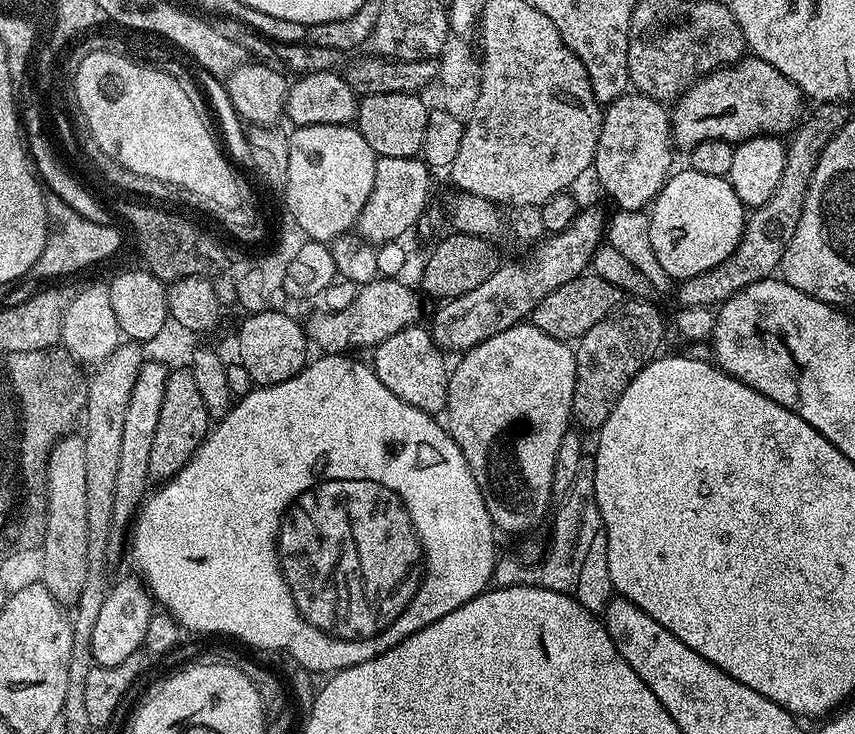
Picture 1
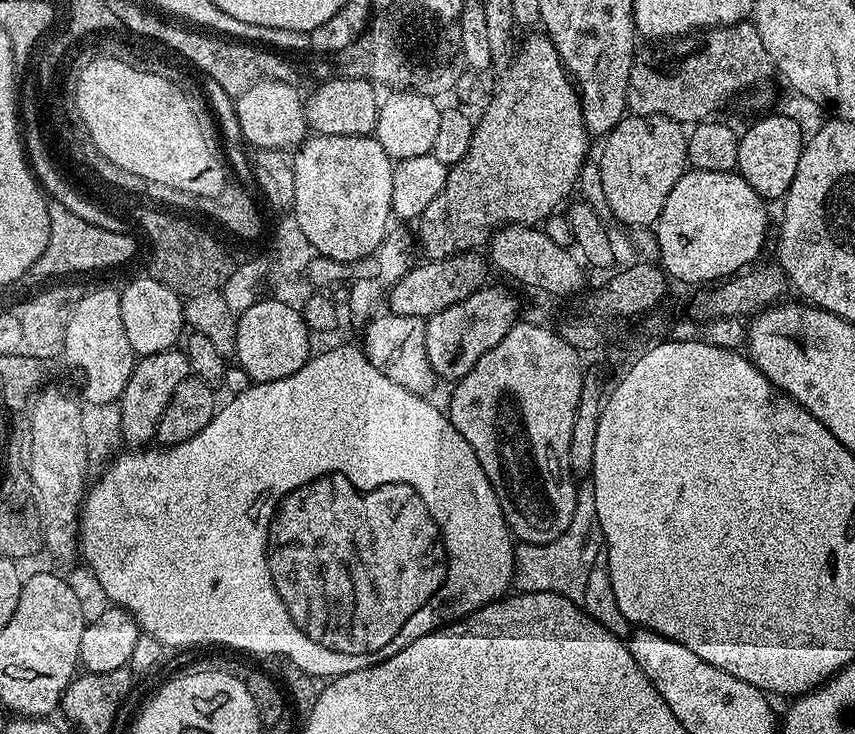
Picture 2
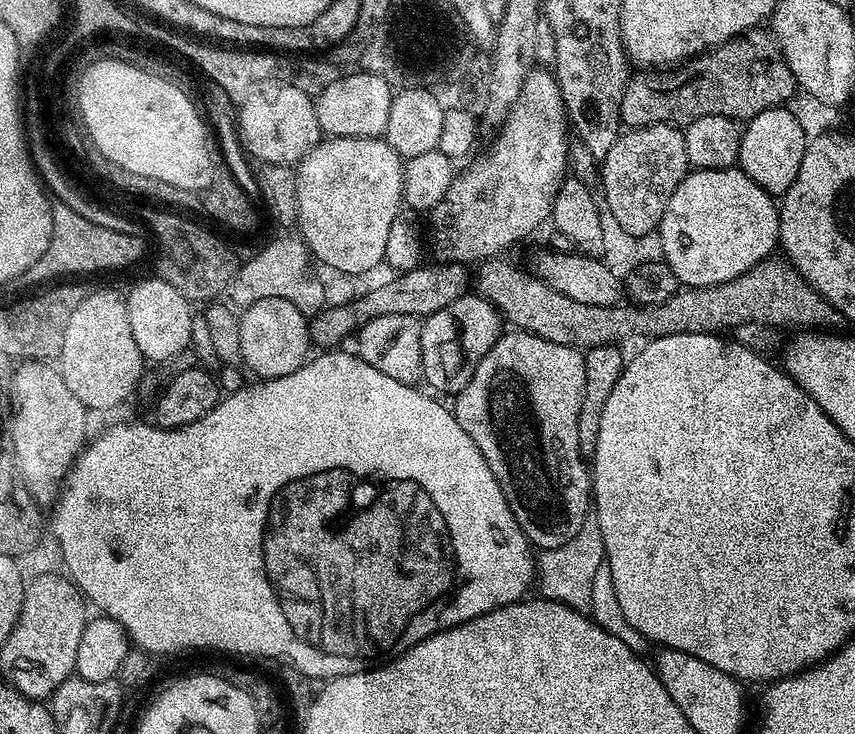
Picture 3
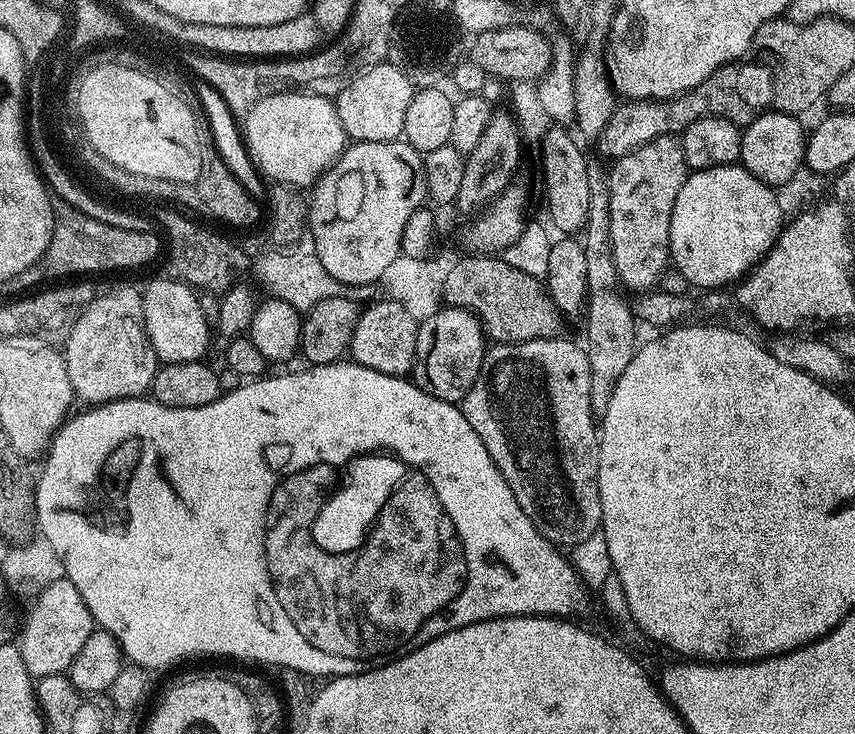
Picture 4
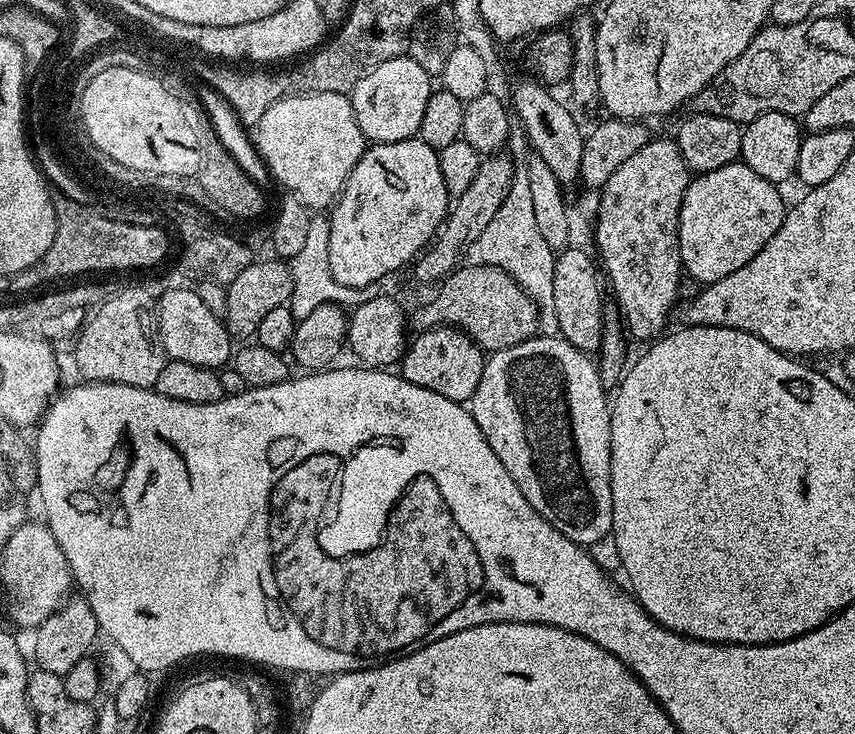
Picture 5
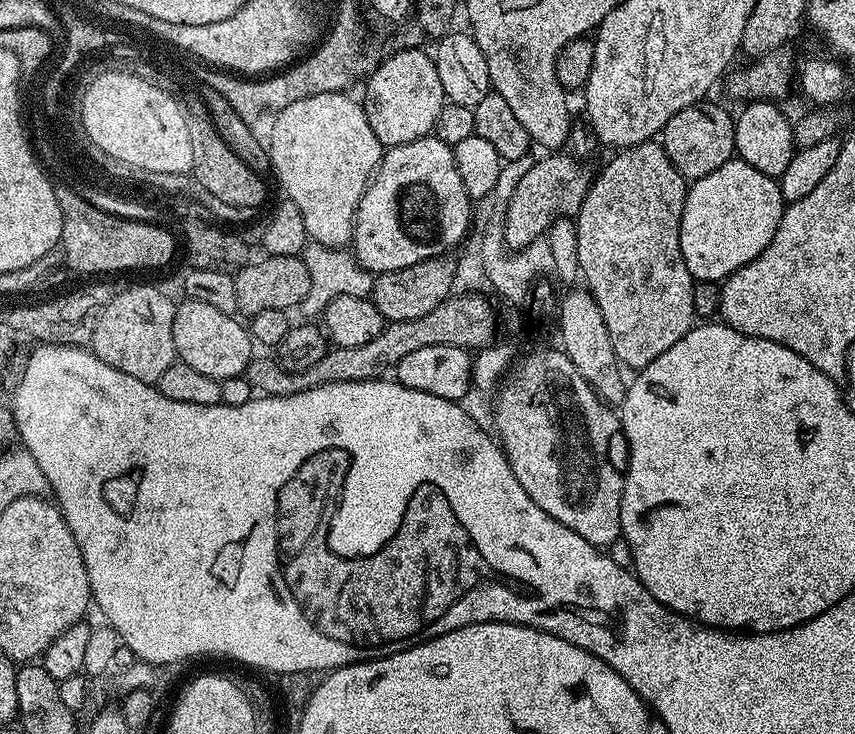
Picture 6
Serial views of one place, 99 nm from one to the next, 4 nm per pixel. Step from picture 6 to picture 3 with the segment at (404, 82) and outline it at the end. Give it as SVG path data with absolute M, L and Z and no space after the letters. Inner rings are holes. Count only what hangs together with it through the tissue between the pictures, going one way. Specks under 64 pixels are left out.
M349 71L349 76L337 75L326 90L315 97L316 117L321 133L331 138L370 138L375 140L384 136L386 122L390 118L390 106L394 88L386 77L374 72Z

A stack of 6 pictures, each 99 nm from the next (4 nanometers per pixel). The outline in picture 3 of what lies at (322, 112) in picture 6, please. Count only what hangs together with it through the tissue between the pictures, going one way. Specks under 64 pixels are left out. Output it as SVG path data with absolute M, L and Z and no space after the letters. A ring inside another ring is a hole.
M272 82L249 93L244 103L238 108L238 131L245 153L260 164L299 165L300 161L304 159L304 155L322 139L313 97L307 96L292 82Z

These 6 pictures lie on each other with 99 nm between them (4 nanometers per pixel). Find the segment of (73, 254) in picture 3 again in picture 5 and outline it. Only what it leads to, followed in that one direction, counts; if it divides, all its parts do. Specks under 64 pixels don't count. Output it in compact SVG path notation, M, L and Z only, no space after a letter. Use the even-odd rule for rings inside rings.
M57 190L52 192L52 205L56 215L54 242L50 242L50 250L46 250L39 264L33 264L21 273L21 280L28 284L56 280L59 276L80 278L83 272L128 272L131 268L152 268L155 264L163 265L169 255L170 236L163 227L115 220L96 207L78 202Z

